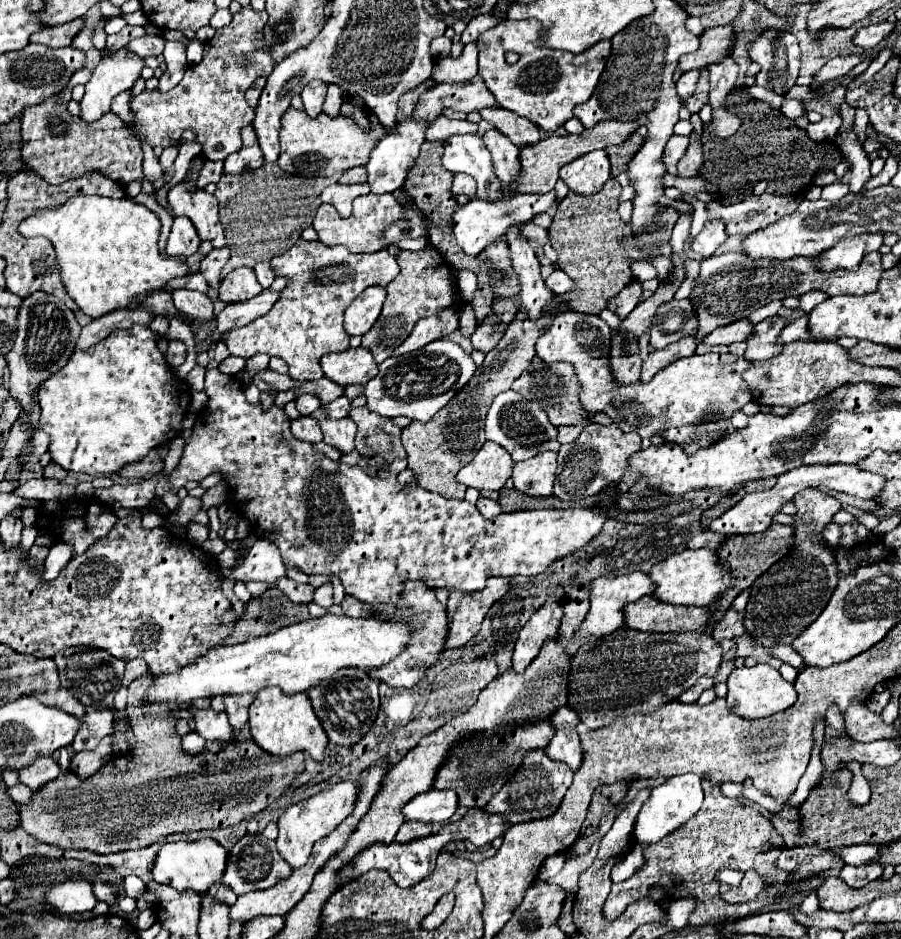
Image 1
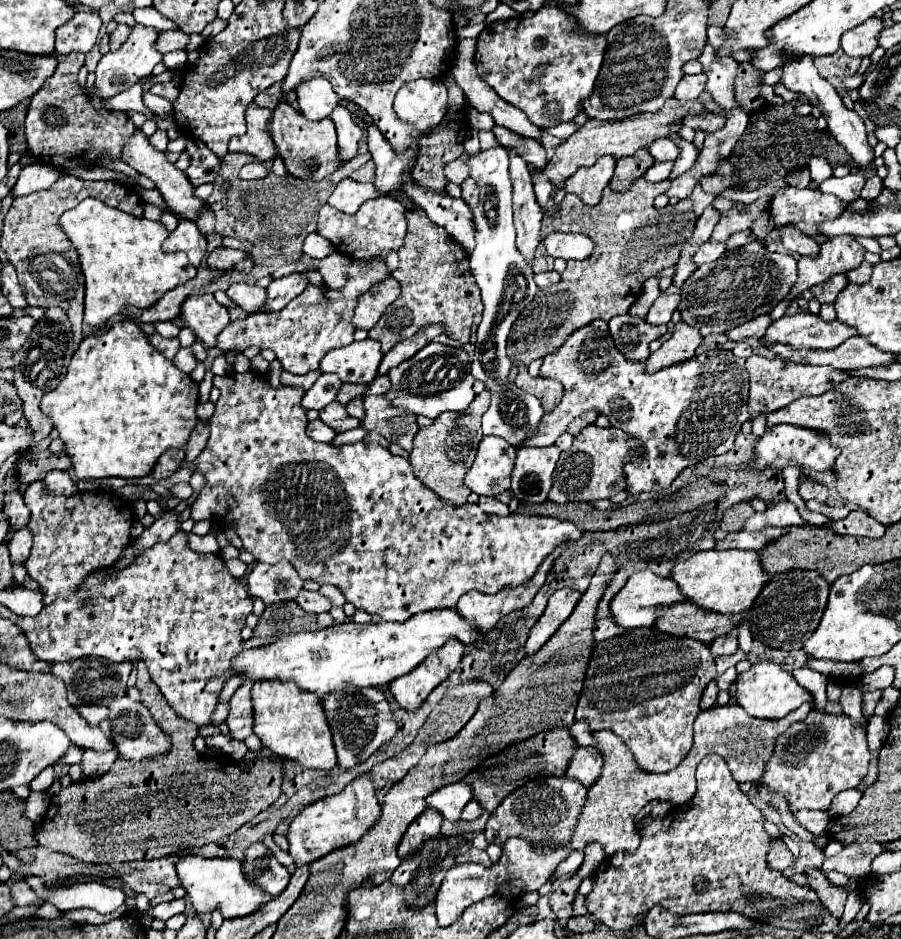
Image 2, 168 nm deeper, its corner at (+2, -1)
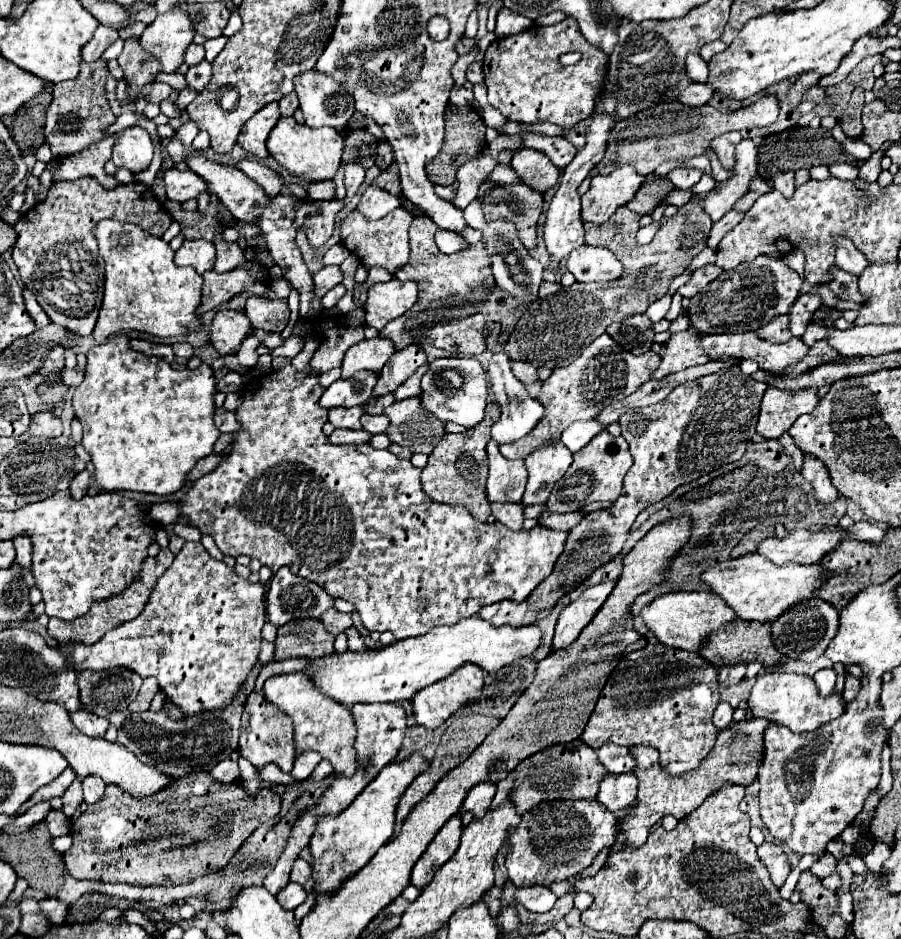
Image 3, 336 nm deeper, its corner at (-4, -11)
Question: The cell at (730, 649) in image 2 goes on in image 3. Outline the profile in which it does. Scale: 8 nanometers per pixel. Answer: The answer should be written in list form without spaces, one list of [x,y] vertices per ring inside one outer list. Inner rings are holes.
[[[733,664],[733,666],[723,666],[719,668],[719,682],[721,684],[735,684],[745,676],[745,664]]]

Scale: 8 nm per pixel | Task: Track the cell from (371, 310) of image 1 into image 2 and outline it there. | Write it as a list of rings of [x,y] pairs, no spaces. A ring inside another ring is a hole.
[[[393,276],[375,282],[373,288],[369,288],[359,296],[353,316],[353,326],[365,330],[373,328],[377,320],[383,316],[383,312],[387,310],[387,306],[399,298],[399,294],[401,294],[401,286]]]

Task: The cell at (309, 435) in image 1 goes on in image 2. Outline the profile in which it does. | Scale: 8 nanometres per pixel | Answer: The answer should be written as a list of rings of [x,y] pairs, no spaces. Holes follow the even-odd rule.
[[[321,420],[309,422],[307,434],[309,434],[313,440],[317,440],[317,442],[331,442],[331,440],[337,436],[337,432],[335,432],[333,428],[325,426],[325,422],[321,422]]]

